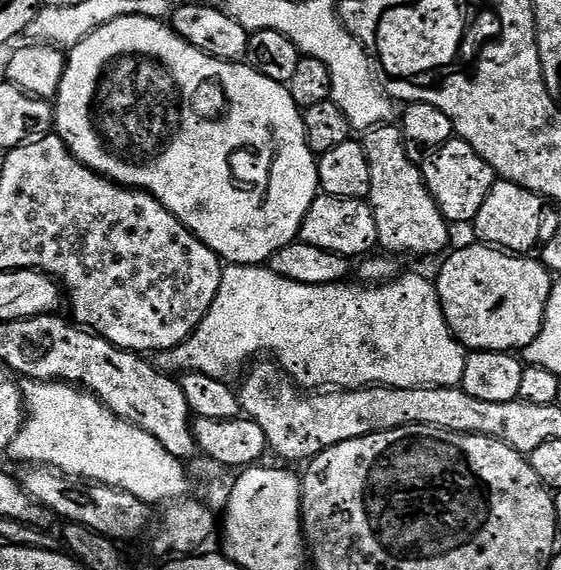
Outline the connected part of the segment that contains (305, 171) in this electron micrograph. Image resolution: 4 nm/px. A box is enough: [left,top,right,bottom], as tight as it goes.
[56,16,320,266]

